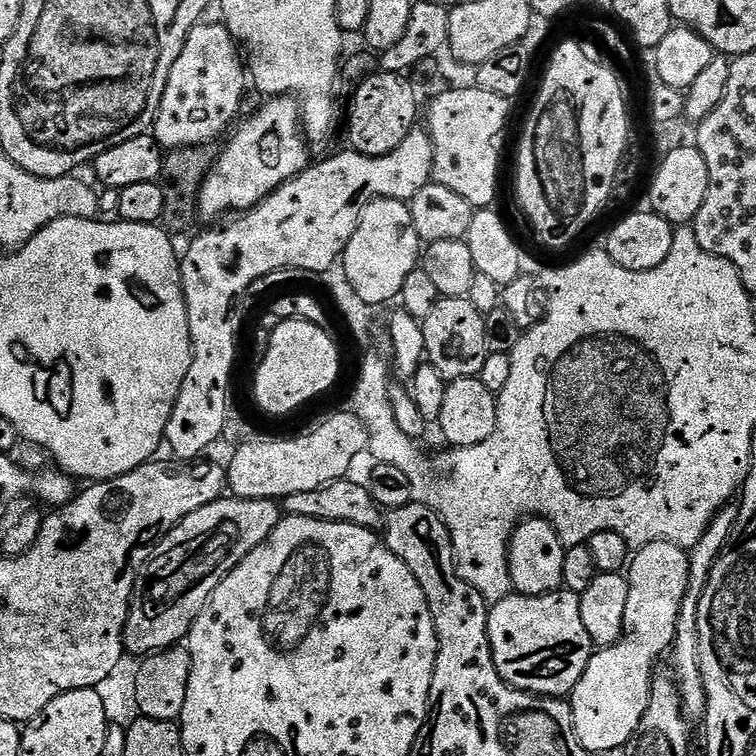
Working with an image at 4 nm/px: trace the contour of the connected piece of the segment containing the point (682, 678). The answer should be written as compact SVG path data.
M725 506L717 512L716 516L708 523L706 534L698 538L698 542L688 552L688 585L686 594L682 598L682 606L676 623L676 641L670 649L672 656L671 675L680 690L680 706L689 721L699 721L706 710L706 690L700 673L700 655L698 654L698 634L696 633L696 619L698 618L698 602L702 598L702 590L706 590L706 582L712 573L720 551L728 545L732 537L732 528L736 524L737 509Z

